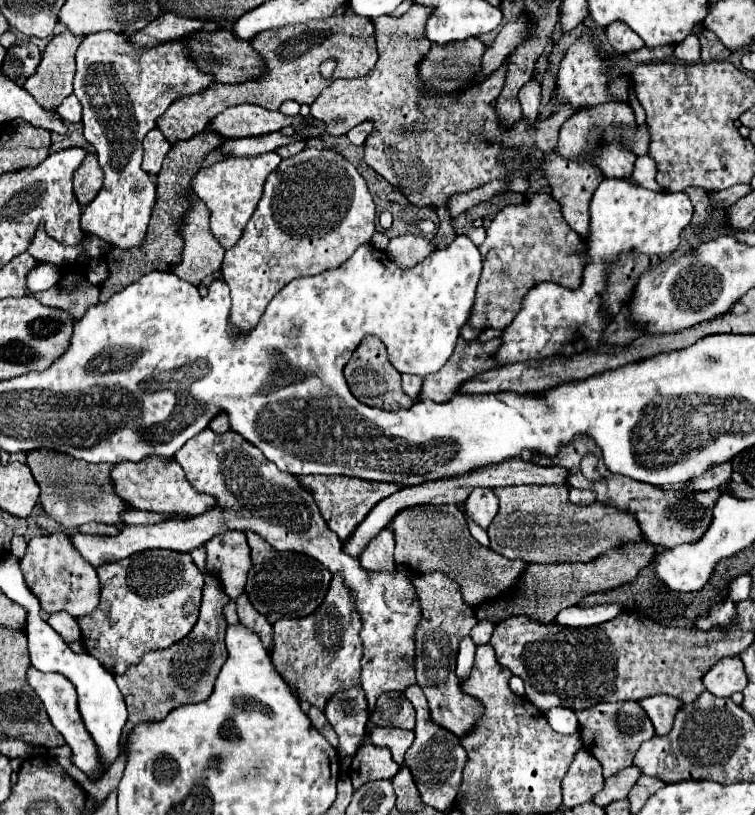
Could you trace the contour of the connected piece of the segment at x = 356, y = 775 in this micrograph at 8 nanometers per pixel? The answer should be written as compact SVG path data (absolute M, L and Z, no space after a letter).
M365 742L357 750L357 754L351 762L349 776L351 776L353 788L359 788L371 780L393 778L397 774L397 770L399 770L399 764L393 762L391 752L387 748L377 748L371 742Z

